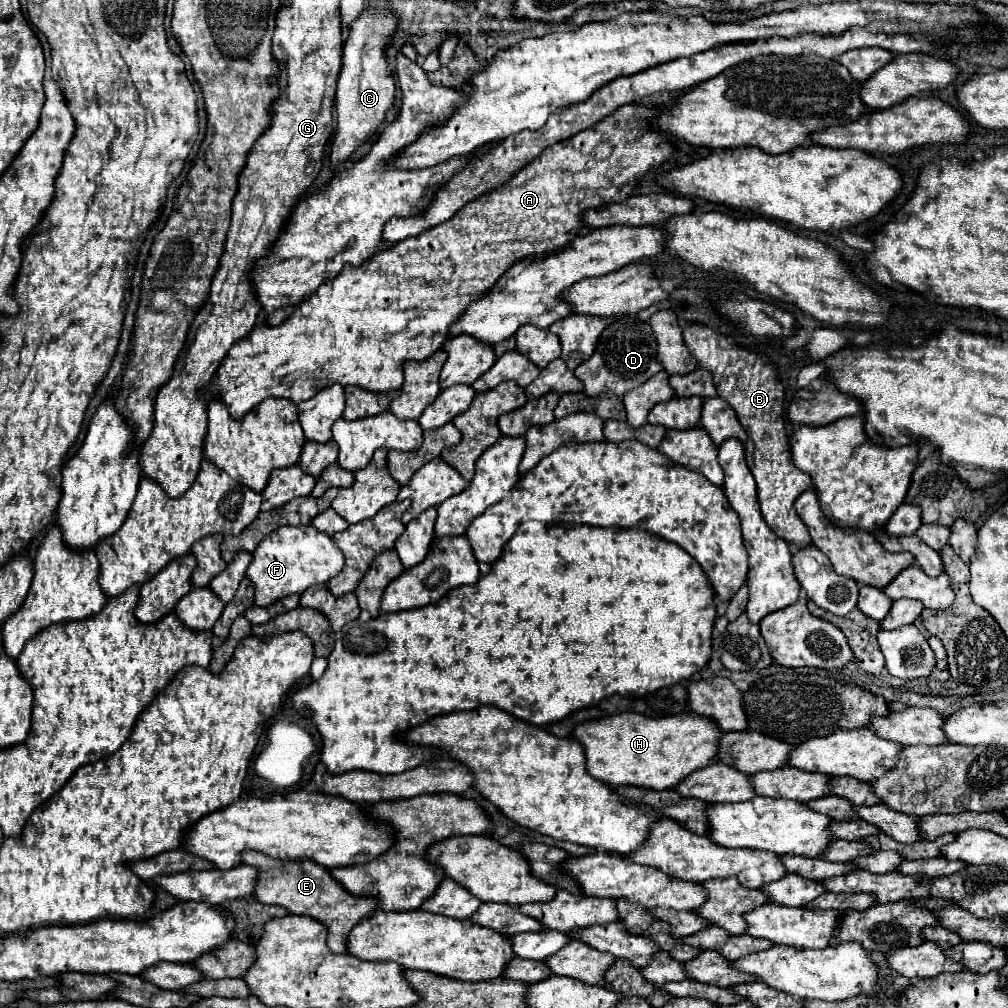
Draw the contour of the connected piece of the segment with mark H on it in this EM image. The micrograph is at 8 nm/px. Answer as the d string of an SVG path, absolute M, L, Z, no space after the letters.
M683 711L671 717L645 717L641 713L619 713L603 719L587 721L575 729L575 739L583 741L587 755L587 771L611 785L635 785L655 791L675 789L693 771L715 763L715 745L719 745L721 729L715 729L707 717Z

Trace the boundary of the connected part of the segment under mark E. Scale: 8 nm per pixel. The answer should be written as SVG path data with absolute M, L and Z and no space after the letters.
M245 851L243 853L245 865L255 865L259 869L255 899L267 905L281 905L295 915L307 915L329 929L327 945L333 953L347 953L347 939L355 923L363 917L369 917L377 909L377 897L355 897L347 893L347 889L339 887L339 883L331 877L329 869L311 861L275 861L275 857L267 857L259 851Z

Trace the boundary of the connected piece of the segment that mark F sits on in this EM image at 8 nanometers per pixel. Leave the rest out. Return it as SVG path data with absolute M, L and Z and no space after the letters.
M313 525L307 527L279 527L267 535L253 551L253 561L247 577L255 585L255 605L267 607L293 593L303 593L311 585L325 585L343 569L345 557L333 539Z

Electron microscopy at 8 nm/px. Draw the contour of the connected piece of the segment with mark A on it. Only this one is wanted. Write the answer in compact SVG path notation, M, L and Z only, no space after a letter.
M643 105L621 107L595 123L593 129L547 147L527 167L513 173L507 183L465 203L449 221L377 251L359 267L345 265L337 277L327 279L315 293L295 305L293 315L281 325L273 327L261 321L247 337L239 339L221 361L211 383L199 393L223 401L229 415L239 421L263 399L289 399L297 405L333 383L379 393L401 389L403 361L423 361L441 349L447 341L449 325L471 301L491 289L509 265L527 255L557 251L569 245L579 229L583 229L579 213L629 199L637 179L651 167L659 167L673 153L667 137L649 123L653 115L655 109Z

